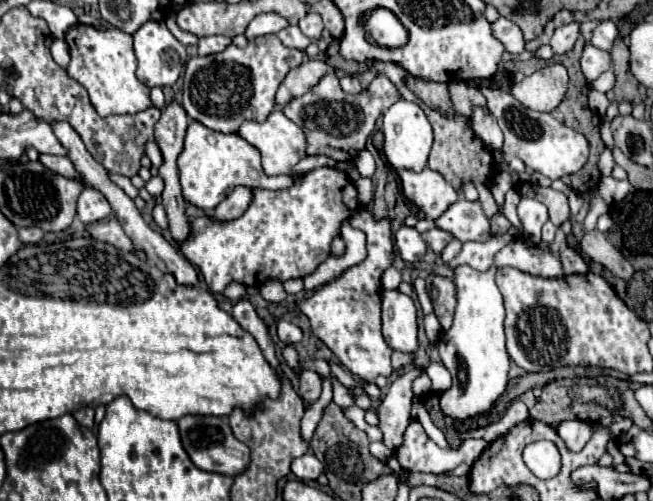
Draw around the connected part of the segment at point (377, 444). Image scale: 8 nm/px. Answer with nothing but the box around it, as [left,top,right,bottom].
[369,441,393,463]

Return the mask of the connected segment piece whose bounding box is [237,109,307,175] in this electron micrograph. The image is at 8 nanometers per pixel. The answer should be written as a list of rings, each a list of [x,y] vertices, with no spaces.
[[[279,109],[271,111],[269,117],[263,123],[245,121],[239,127],[237,135],[241,135],[247,143],[251,143],[261,153],[261,165],[263,165],[263,171],[267,175],[285,175],[285,173],[291,173],[293,167],[297,165],[297,161],[301,157],[307,157],[303,131],[291,119],[287,119]]]

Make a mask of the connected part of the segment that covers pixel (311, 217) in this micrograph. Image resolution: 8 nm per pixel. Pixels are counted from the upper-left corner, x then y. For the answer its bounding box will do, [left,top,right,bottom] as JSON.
[177,167,363,293]

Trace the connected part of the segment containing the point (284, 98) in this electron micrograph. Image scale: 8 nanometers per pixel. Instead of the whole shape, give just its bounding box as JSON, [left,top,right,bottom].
[275,59,329,107]

